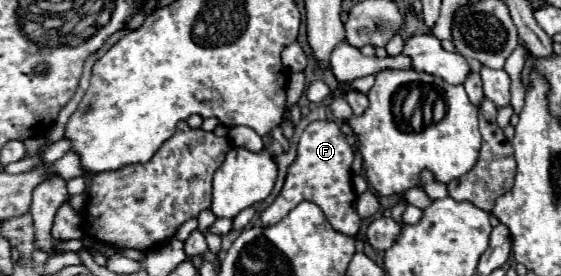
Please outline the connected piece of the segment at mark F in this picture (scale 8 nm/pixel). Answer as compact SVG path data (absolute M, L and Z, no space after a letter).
M316 120L308 124L298 142L298 158L288 168L288 176L286 176L280 196L260 216L262 226L278 224L294 206L308 200L320 206L328 222L338 232L356 236L360 230L360 216L356 212L356 194L352 188L352 162L354 162L352 146L346 142L336 122Z

